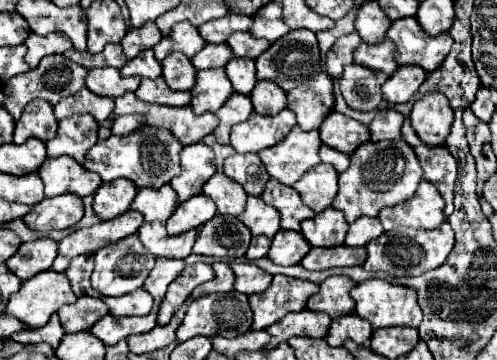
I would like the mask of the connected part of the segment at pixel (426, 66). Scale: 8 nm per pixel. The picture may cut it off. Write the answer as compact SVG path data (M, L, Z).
M399 18L387 30L387 38L395 44L397 64L415 64L427 72L437 70L451 50L449 34L429 36L417 18Z

